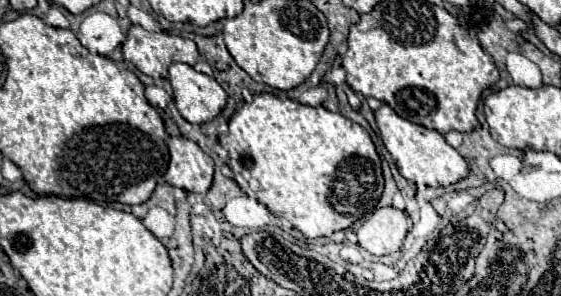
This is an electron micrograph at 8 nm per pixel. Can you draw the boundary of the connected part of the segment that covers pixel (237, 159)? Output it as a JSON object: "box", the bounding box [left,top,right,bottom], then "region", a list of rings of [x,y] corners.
{"box":[219,92,383,238],"region":[[[269,92],[257,94],[251,104],[241,104],[235,110],[229,120],[229,132],[219,142],[229,152],[227,164],[241,190],[267,206],[275,216],[289,220],[305,238],[331,236],[337,230],[349,228],[355,220],[375,210],[383,192],[381,160],[369,132],[323,106],[305,106]]]}

